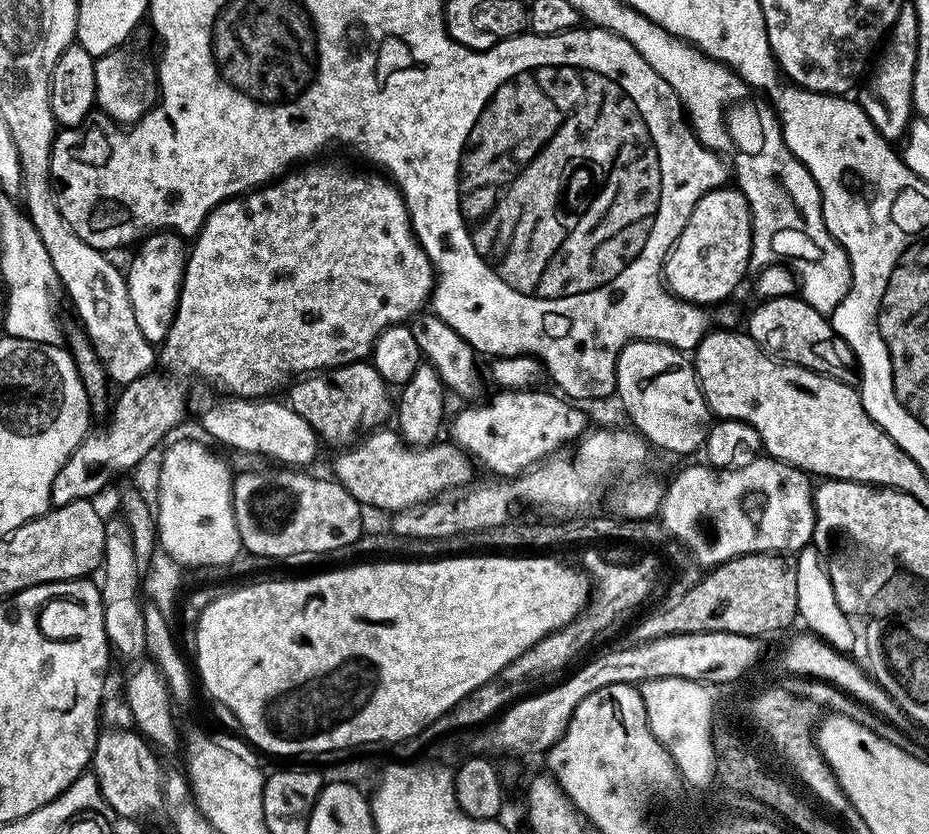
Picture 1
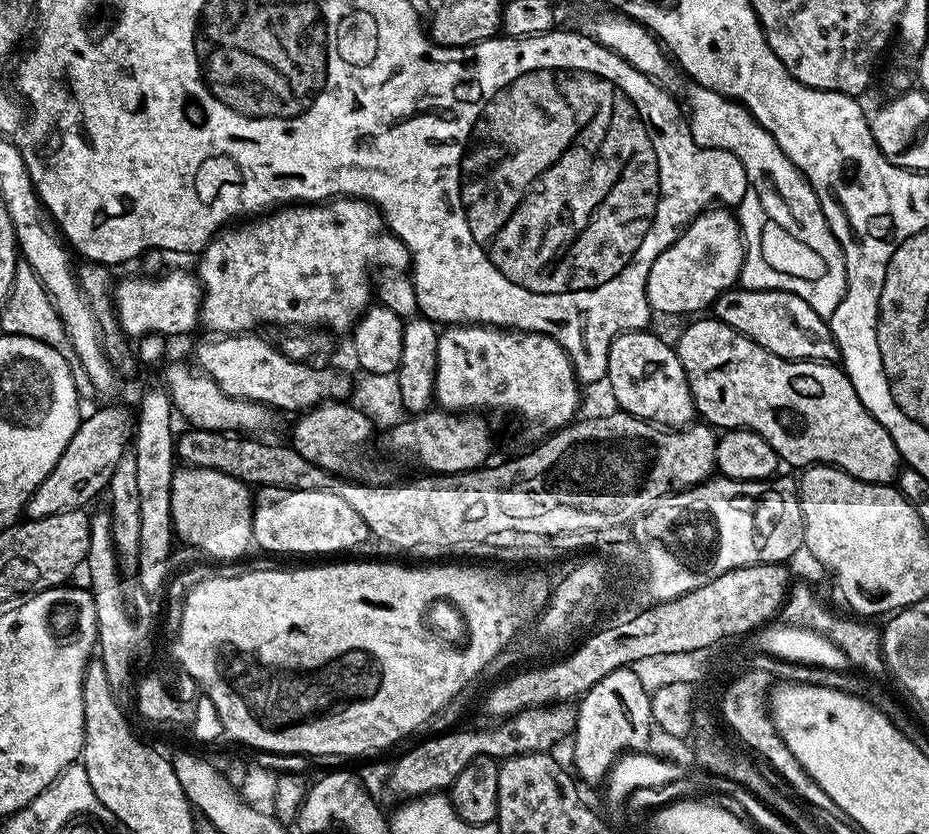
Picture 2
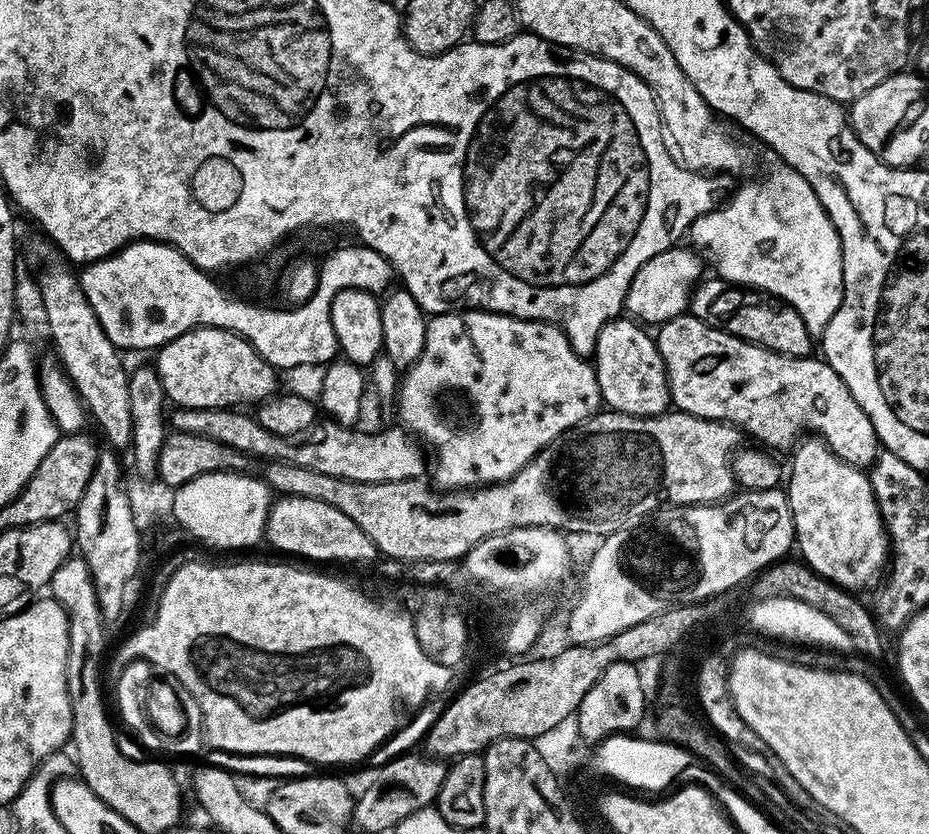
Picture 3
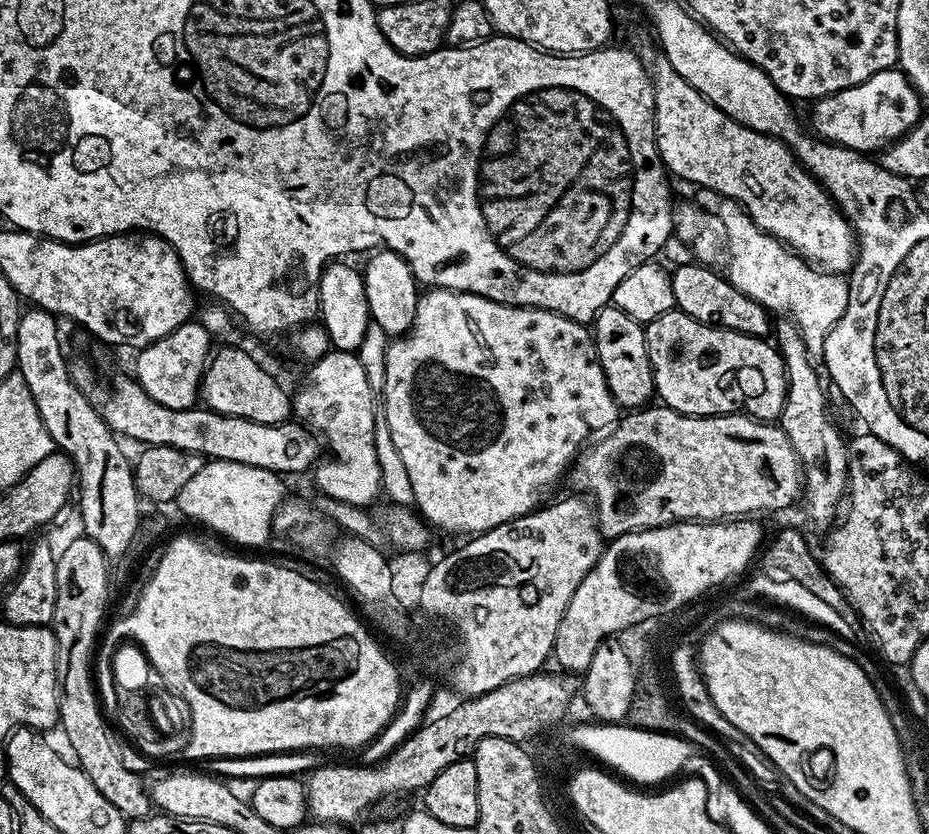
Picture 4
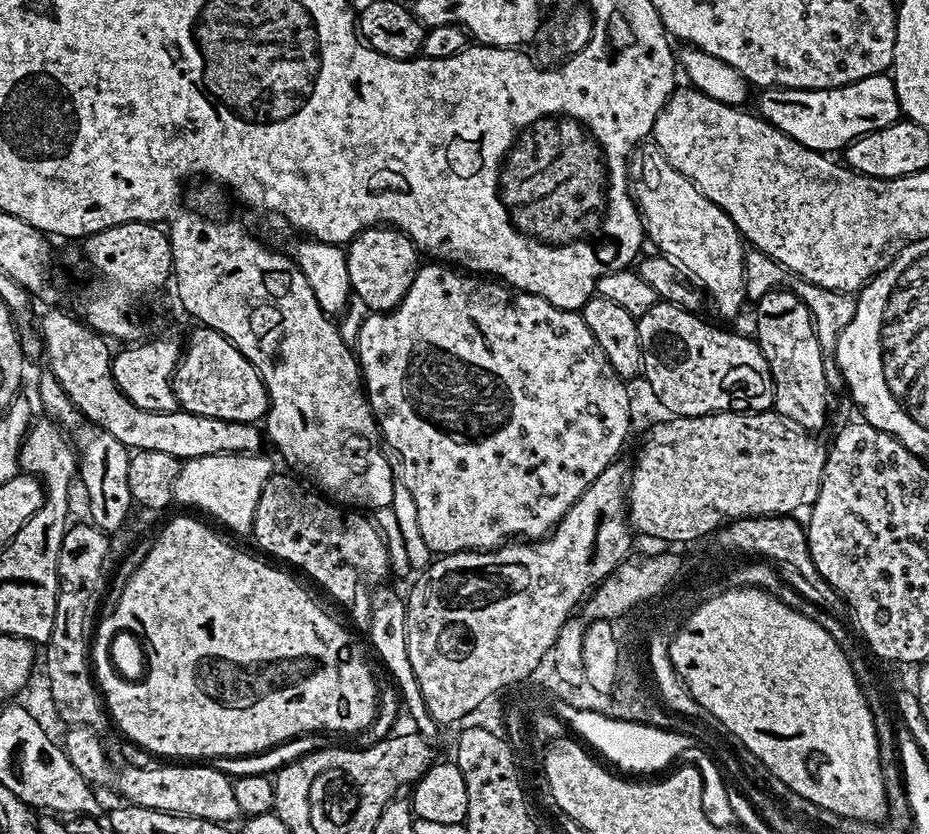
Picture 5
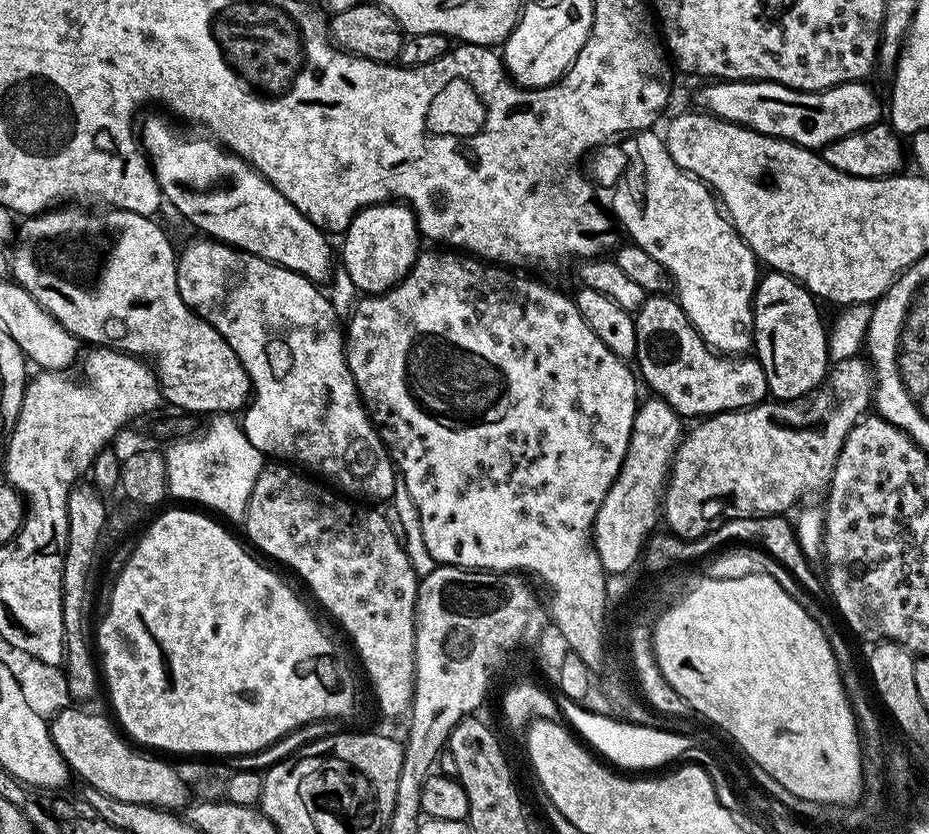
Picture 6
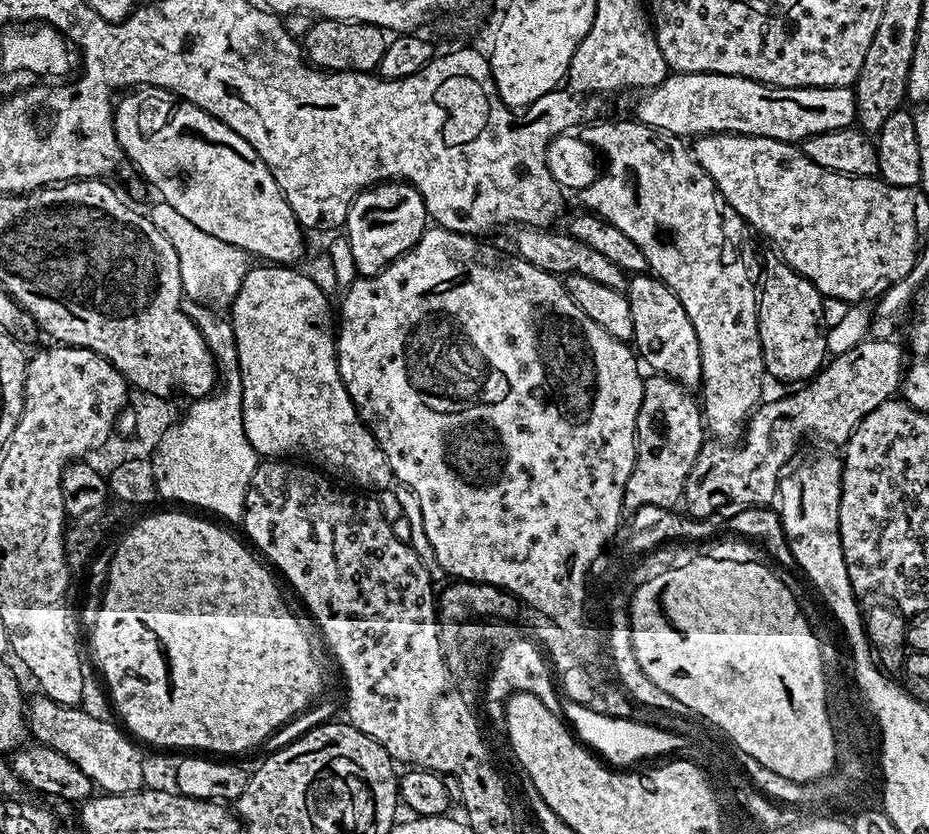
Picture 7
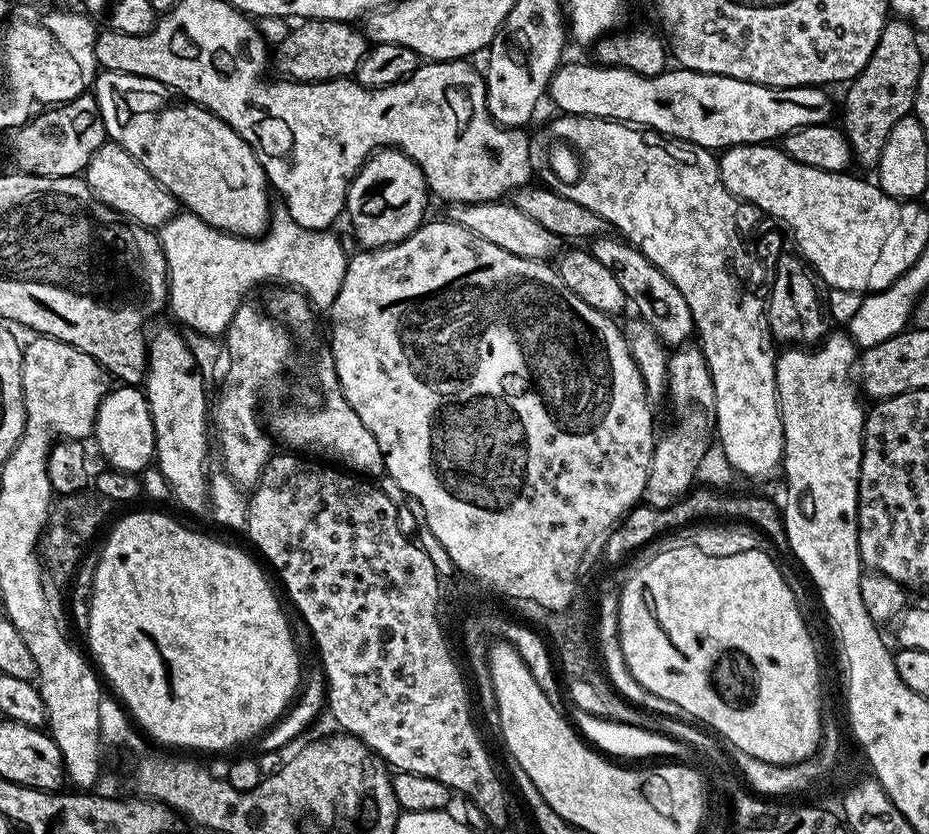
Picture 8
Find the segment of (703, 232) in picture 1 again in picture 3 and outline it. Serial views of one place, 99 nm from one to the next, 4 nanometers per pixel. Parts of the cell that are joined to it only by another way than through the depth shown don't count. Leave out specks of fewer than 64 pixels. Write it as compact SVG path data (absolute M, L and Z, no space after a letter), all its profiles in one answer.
M668 246L663 252L654 254L650 262L646 262L634 274L634 282L630 282L630 290L624 299L624 312L629 317L643 322L645 325L659 326L676 316L683 316L689 311L690 297L693 288L701 279L699 251L685 246Z

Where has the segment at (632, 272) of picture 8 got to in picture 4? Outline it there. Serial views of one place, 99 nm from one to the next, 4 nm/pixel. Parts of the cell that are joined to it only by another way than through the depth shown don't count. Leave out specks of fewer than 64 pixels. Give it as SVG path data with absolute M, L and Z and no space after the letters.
M679 310L654 318L646 325L644 337L656 383L655 395L658 400L660 396L659 403L663 407L672 408L683 416L743 414L765 422L775 421L783 410L784 399L788 393L784 360L767 339L703 324Z

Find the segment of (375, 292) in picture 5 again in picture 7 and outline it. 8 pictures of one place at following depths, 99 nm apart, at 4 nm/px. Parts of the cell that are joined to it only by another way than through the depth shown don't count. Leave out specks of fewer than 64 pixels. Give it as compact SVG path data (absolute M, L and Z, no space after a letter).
M381 182L359 192L348 211L348 252L360 276L376 276L417 244L429 227L430 217L422 194L407 182Z

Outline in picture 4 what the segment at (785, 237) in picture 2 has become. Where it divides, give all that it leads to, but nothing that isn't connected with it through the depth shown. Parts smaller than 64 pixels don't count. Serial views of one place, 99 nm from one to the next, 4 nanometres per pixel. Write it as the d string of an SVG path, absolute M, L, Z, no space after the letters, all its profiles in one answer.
M716 198L713 199L713 204L711 211L714 213L716 211L715 219L718 221L719 227L722 229L722 240L726 245L726 256L728 252L728 272L726 271L726 280L727 283L731 284L733 288L737 288L742 294L746 294L750 298L754 298L763 308L768 309L769 313L776 314L776 312L781 312L779 315L781 317L787 318L795 324L796 329L802 334L802 342L806 346L809 356L816 358L823 353L824 343L826 338L830 334L832 327L838 322L838 318L842 318L842 314L846 310L848 305L848 281L843 275L837 274L835 272L826 272L823 271L811 264L808 261L802 259L801 256L797 256L787 244L783 244L780 240L775 240L770 234L763 232L756 223L748 217L747 212L744 211L744 208L736 200L730 200L727 198Z

